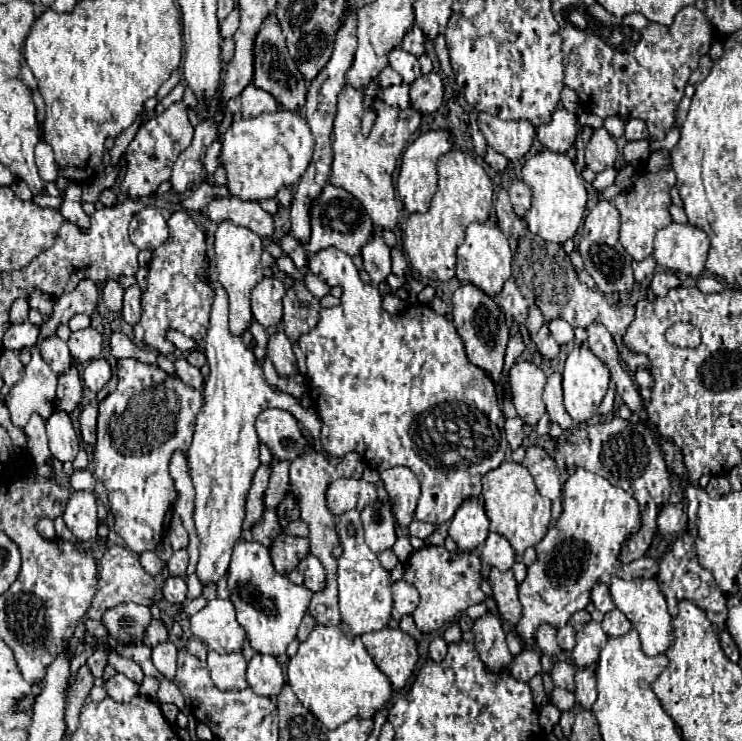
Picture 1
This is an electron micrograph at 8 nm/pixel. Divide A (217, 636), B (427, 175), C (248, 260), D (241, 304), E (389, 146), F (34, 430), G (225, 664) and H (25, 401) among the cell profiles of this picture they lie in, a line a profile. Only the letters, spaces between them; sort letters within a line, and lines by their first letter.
A
B
C D
E
F
G
H

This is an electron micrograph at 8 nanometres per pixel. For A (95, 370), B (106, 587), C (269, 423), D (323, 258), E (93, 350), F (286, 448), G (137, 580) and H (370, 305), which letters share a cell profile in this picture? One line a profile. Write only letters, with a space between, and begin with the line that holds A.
A
B G
C F
D H
E

